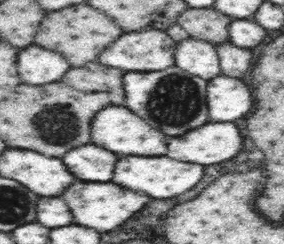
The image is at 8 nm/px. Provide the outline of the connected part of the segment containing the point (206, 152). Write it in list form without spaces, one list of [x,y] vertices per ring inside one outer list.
[[[207,123],[183,137],[169,137],[169,157],[185,163],[215,165],[233,159],[243,149],[243,137],[233,123]]]

